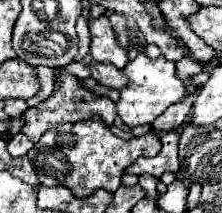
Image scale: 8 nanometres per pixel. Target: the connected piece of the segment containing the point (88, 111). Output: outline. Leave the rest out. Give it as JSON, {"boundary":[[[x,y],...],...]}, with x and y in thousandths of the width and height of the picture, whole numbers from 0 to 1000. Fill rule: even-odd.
{"boundary":[[[248,319],[248,338],[257,338],[257,357],[248,357],[248,423],[239,423],[239,441],[212,469],[194,469],[167,498],[149,498],[122,526],[104,526],[104,545],[95,545],[104,573],[113,573],[104,601],[95,601],[95,620],[113,638],[131,638],[140,667],[167,667],[194,620],[248,601],[266,582],[392,563],[419,535],[464,545],[464,573],[482,592],[509,582],[509,563],[518,563],[518,479],[509,469],[491,469],[482,451],[437,451],[428,460],[419,423],[401,423],[392,404],[374,404],[365,376],[347,357],[329,357],[329,347],[311,347],[293,319]]]}

